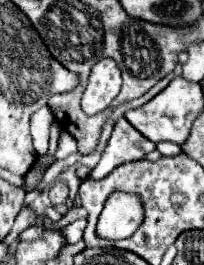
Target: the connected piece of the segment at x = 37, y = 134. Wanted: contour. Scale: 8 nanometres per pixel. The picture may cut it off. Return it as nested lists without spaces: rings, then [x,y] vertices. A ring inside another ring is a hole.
[[[42,107],[32,115],[30,129],[32,129],[34,149],[38,155],[44,155],[48,151],[48,133],[50,133],[52,121],[54,121],[54,117],[52,117],[52,111],[48,107]]]

